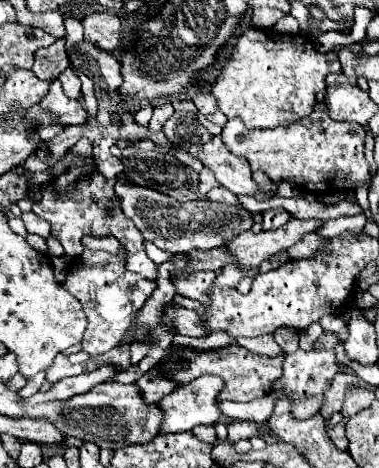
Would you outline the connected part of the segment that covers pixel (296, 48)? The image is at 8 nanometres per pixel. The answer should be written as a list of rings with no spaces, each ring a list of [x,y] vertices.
[[[246,29],[238,39],[228,55],[224,67],[220,69],[214,85],[212,95],[218,101],[218,109],[230,119],[240,117],[248,129],[274,129],[274,127],[288,127],[312,113],[316,103],[316,93],[326,87],[324,79],[330,75],[342,73],[342,65],[336,53],[320,53],[314,43],[304,35],[284,35],[272,29]]]

